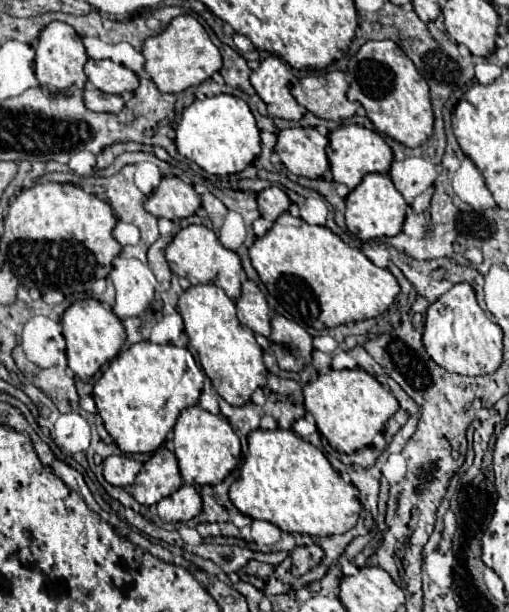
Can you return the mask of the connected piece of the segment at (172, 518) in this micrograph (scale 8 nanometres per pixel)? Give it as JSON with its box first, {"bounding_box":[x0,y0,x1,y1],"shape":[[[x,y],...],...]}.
{"bounding_box":[156,486,202,522],"shape":[[[180,486],[174,494],[156,504],[158,516],[164,522],[188,522],[202,510],[202,498],[194,486]]]}

